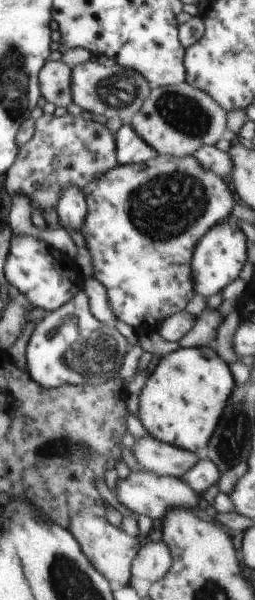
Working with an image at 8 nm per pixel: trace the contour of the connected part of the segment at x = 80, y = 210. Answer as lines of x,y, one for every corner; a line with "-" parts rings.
71,185
67,187
62,192
56,211
61,226
66,231
80,232
88,211
83,191

